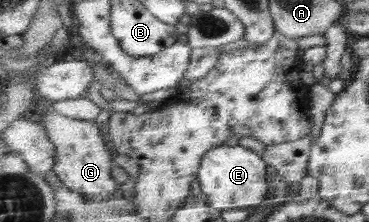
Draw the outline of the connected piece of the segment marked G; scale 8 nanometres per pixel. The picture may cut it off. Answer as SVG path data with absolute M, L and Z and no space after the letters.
M39 102L34 111L39 116L42 112L47 112L43 125L47 127L49 139L57 146L54 171L69 190L79 192L93 201L109 200L121 195L121 185L113 177L115 157L108 149L108 142L103 137L101 128L93 120L77 120L64 116L56 112L52 103Z

